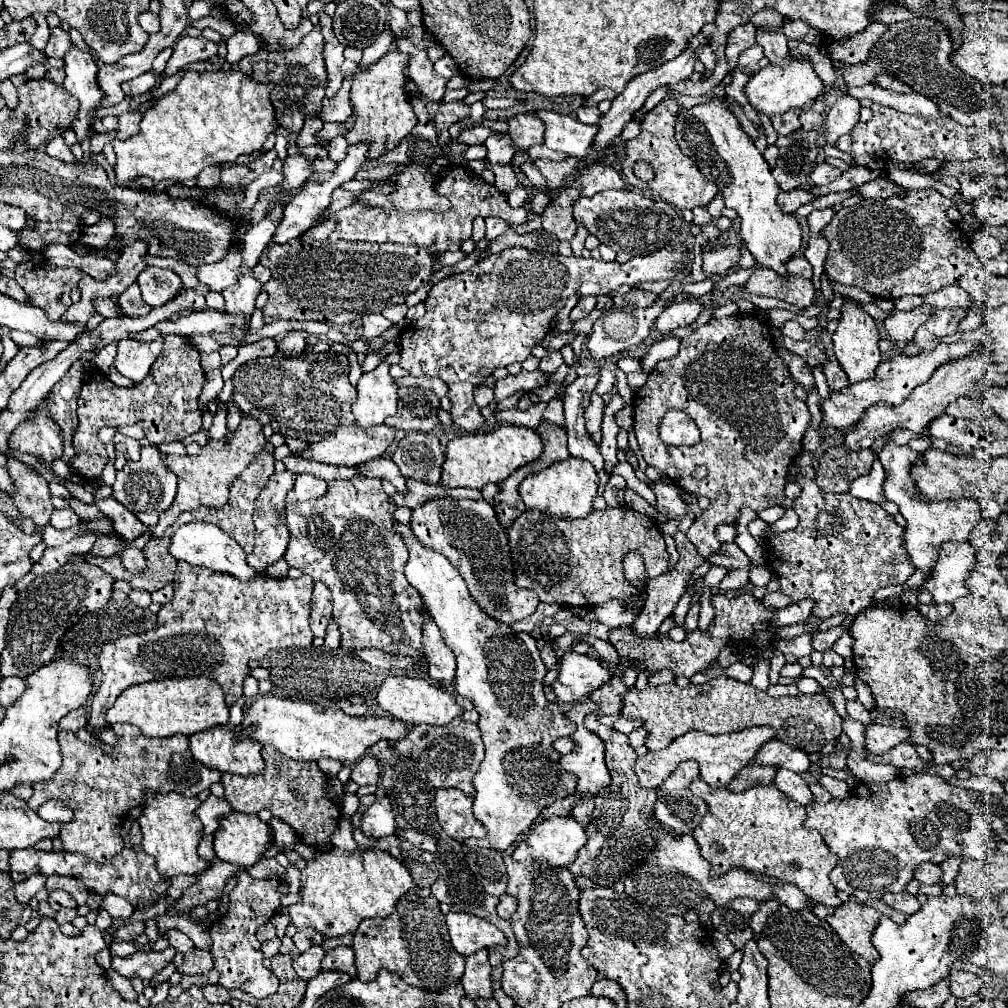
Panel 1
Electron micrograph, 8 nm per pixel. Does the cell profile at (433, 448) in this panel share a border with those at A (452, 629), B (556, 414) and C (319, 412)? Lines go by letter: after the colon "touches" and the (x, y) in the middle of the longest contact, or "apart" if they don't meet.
A: apart
B: apart
C: apart

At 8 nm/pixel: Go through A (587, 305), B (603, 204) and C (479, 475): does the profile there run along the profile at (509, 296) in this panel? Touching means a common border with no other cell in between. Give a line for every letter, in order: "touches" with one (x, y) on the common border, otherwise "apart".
A: touches (589, 294)
B: touches (652, 252)
C: touches (473, 432)

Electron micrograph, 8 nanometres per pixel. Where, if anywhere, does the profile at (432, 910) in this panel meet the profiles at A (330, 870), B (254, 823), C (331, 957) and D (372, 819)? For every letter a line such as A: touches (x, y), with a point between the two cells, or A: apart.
A: touches (382, 917)
B: apart
C: touches (354, 960)
D: apart

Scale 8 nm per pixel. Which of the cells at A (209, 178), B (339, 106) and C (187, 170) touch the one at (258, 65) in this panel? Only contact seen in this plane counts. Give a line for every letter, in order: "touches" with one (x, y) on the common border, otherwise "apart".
A: apart
B: touches (321, 107)
C: touches (272, 104)

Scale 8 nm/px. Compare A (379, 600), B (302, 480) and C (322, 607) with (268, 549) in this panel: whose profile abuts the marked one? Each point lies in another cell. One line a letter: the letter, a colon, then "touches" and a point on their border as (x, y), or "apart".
A: touches (287, 530)
B: touches (289, 491)
C: apart

